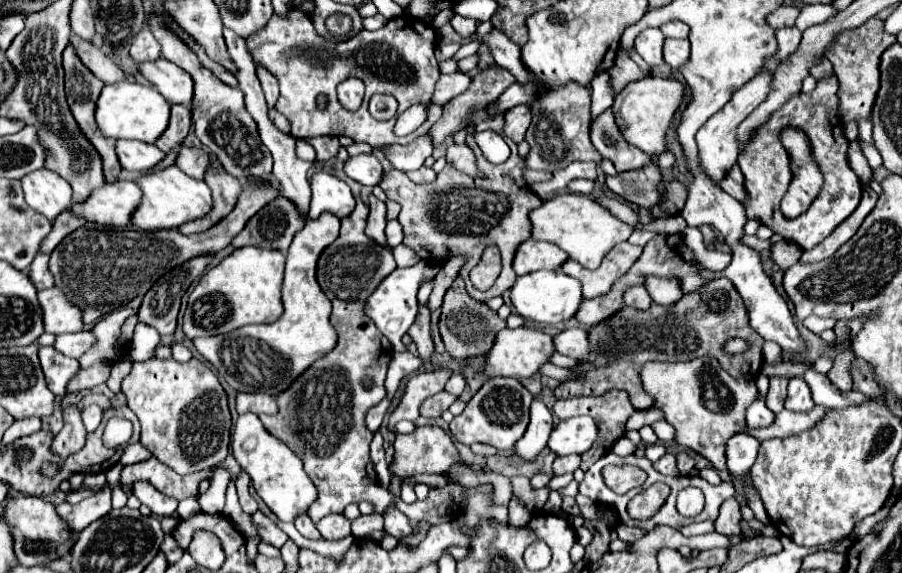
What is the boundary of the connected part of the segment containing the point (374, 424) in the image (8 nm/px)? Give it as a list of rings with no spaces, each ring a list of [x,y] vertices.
[[[382,399],[376,407],[372,407],[372,409],[366,413],[366,425],[368,425],[370,431],[378,431],[378,427],[382,425],[384,415],[386,415],[386,411],[388,411],[388,407],[390,407],[390,401],[388,401],[388,399]]]

